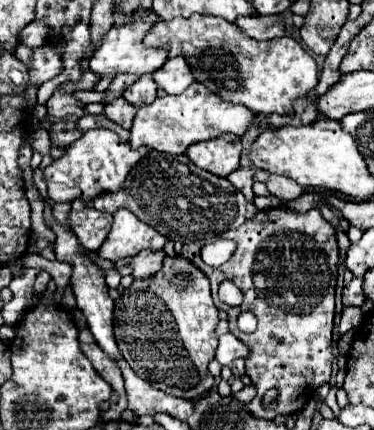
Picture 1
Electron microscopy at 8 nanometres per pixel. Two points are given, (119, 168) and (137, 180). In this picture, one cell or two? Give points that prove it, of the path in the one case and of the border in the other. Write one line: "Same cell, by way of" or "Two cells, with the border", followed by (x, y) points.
Two cells, with the border (91, 204), (91, 202), (94, 202), (94, 199), (98, 198), (98, 195), (119, 191), (123, 187), (130, 171), (149, 150)

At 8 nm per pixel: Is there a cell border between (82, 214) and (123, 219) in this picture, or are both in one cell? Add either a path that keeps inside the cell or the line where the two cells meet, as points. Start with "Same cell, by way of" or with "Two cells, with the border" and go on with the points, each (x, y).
Two cells, with the border (97, 252), (98, 249), (102, 246), (102, 243), (104, 243), (104, 241), (106, 240), (108, 233), (110, 233), (110, 229), (114, 220), (113, 214)

